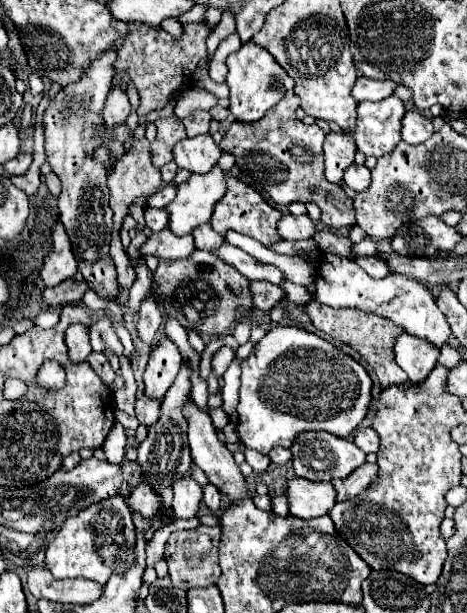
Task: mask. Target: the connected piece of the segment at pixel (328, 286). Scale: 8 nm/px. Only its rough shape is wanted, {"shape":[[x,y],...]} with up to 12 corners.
{"shape":[[322,254],[314,298],[398,322],[442,348],[446,316],[414,278]]}

